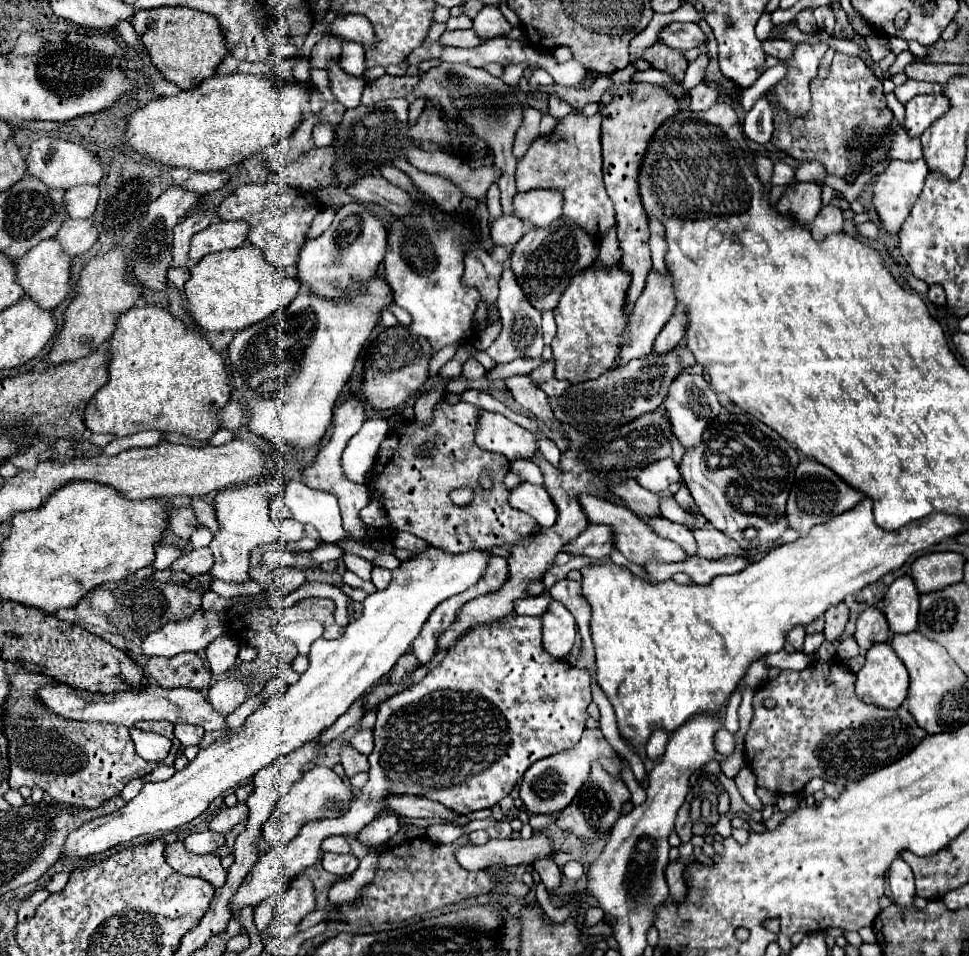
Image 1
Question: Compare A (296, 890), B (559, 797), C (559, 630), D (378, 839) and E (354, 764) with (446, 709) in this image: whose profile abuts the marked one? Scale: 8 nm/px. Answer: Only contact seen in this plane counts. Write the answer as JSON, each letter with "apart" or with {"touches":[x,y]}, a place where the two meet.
{"A":{"touches":[294,880]},"B":{"touches":[551,755]},"C":{"touches":[543,643]},"D":{"touches":[373,820]},"E":{"touches":[368,763]}}

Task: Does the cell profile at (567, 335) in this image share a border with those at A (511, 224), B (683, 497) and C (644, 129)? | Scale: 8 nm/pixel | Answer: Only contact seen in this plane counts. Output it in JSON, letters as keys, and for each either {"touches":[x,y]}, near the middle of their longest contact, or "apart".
{"A":"apart","B":"apart","C":{"touches":[627,287]}}

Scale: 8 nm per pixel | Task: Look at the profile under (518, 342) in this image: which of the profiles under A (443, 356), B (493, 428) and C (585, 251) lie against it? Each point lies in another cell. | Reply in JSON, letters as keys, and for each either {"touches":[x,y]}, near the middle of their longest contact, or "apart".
{"A":"apart","B":"apart","C":{"touches":[522,290]}}

